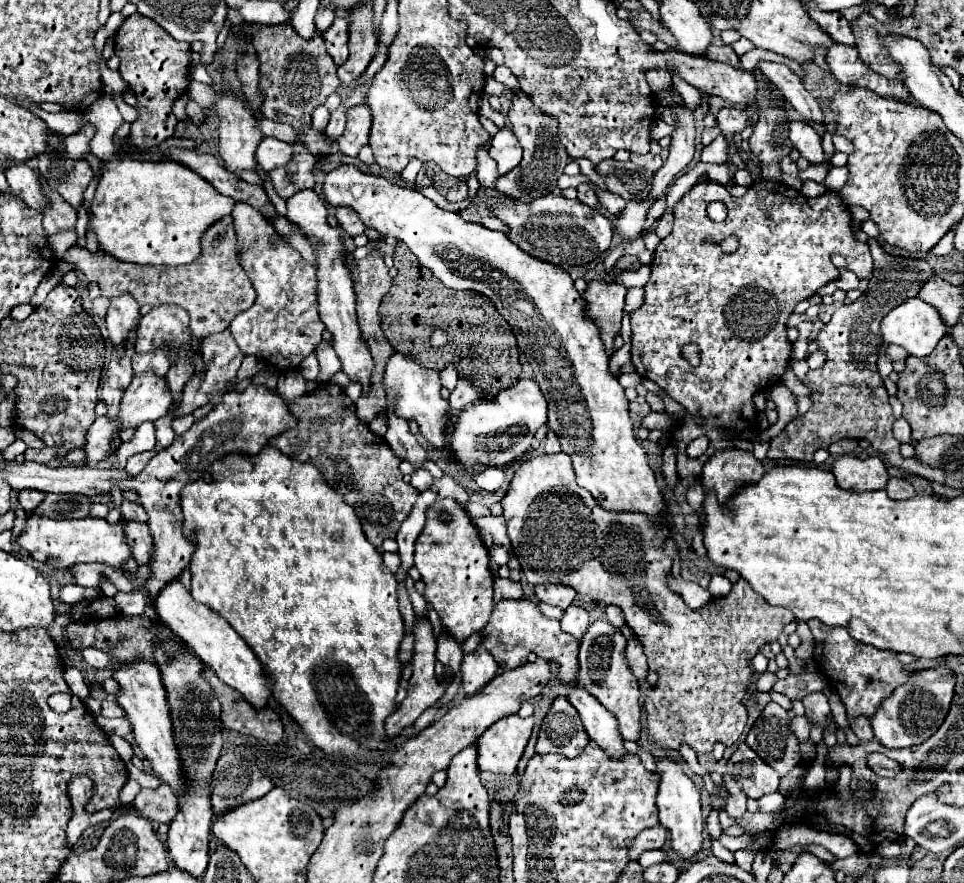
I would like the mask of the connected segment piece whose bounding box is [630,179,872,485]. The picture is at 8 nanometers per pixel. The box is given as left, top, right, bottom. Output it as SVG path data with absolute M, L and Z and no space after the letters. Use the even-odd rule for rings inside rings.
M760 179L752 183L742 197L732 197L724 185L714 181L696 183L676 205L674 205L674 229L660 241L654 251L652 275L646 283L646 295L640 309L632 311L632 363L642 377L652 379L660 385L674 401L682 403L688 411L688 419L680 423L672 437L676 443L688 445L692 439L706 435L710 441L718 441L698 459L688 457L684 445L678 445L676 467L678 477L684 485L690 485L702 471L702 465L716 449L732 447L726 437L718 435L718 429L726 429L730 435L738 435L744 429L754 429L758 415L754 413L752 397L758 389L768 389L776 385L788 365L792 345L786 337L784 325L794 307L810 299L820 287L838 279L840 269L832 263L834 255L842 255L846 271L852 271L858 279L872 275L872 255L868 243L862 243L854 237L852 213L848 205L836 191L826 191L820 197L804 197L800 191L780 183ZM712 201L722 201L728 207L728 217L722 223L714 223L706 217L706 205ZM736 235L738 249L734 253L724 253L718 245L726 237ZM710 237L716 245L704 247L702 241ZM694 343L700 347L700 367L692 367L682 357L682 347ZM692 415L700 415L702 425L696 423Z

